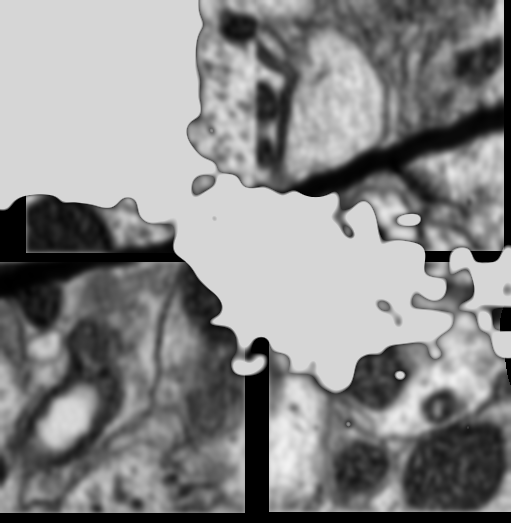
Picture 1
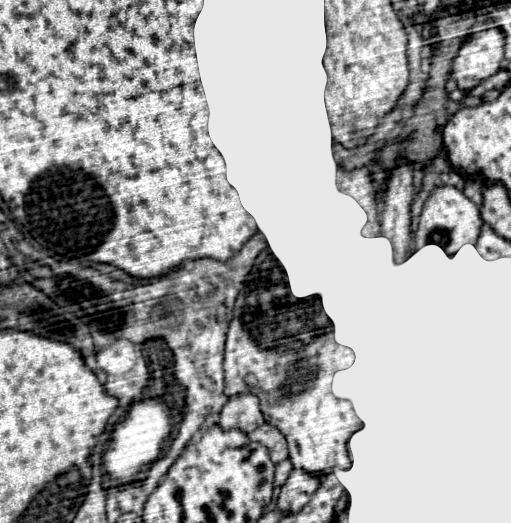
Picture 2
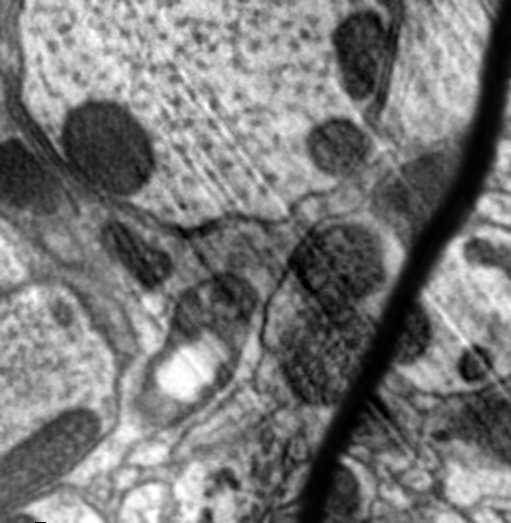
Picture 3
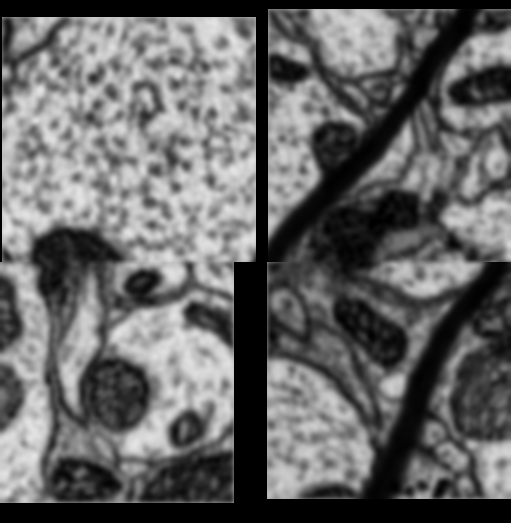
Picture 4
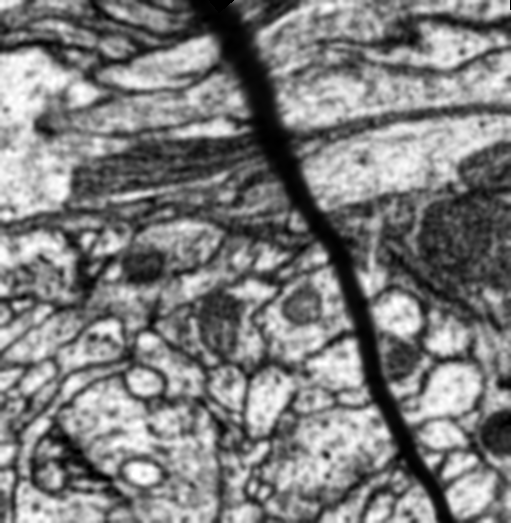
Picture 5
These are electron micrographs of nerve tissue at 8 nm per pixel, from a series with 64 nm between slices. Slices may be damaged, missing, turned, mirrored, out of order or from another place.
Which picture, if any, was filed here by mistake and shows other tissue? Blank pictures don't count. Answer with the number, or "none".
5

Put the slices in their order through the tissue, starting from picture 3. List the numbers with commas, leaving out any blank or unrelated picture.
3, 4, 1, 2

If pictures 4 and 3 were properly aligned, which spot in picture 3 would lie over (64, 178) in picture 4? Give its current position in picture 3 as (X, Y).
(99, 52)

